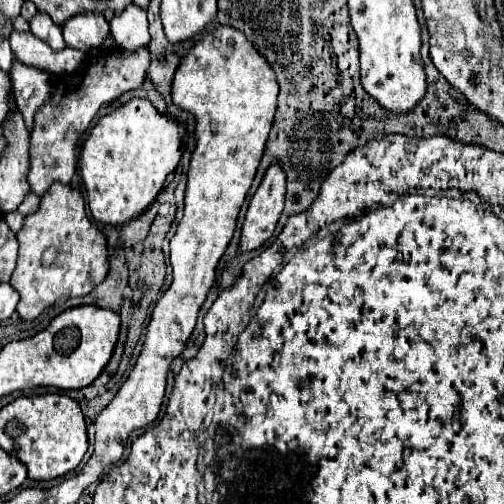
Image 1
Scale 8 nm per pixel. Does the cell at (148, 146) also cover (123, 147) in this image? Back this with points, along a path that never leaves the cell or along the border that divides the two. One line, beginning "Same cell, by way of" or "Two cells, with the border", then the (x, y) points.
Same cell, by way of (136, 144)

